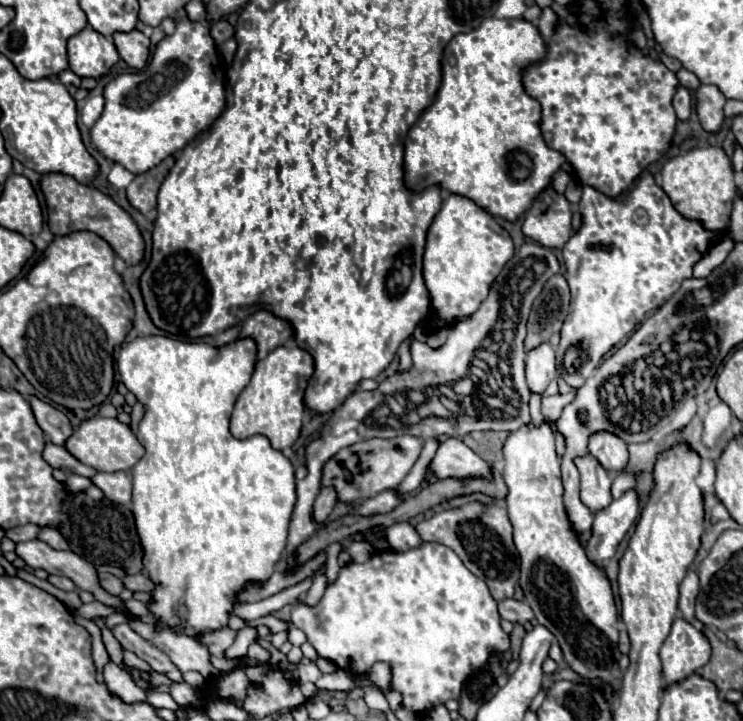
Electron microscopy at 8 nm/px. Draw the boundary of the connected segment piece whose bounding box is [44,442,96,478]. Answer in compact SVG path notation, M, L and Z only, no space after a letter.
M46 442L44 446L44 460L52 466L52 468L60 468L60 470L70 470L74 474L80 474L80 476L94 476L96 470L78 462L64 446L58 446L58 444L52 444L52 442Z

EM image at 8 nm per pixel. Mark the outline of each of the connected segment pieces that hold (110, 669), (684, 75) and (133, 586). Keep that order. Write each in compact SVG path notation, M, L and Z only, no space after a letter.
M108 662L102 668L102 676L104 676L104 684L106 684L108 692L112 696L120 698L124 704L134 704L134 702L146 702L148 704L144 690L138 688L120 666Z
M682 68L680 72L676 72L676 76L678 76L678 80L680 80L680 86L684 86L684 88L692 88L692 90L696 90L696 88L700 88L700 80L698 80L698 76L694 74L694 72L690 72L690 70L686 70L686 68Z
M126 574L122 578L122 584L126 590L132 590L132 592L150 592L152 590L152 584L144 574Z

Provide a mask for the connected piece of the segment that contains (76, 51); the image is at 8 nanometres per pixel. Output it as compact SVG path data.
M86 26L68 40L70 70L80 78L100 78L120 60L112 40Z

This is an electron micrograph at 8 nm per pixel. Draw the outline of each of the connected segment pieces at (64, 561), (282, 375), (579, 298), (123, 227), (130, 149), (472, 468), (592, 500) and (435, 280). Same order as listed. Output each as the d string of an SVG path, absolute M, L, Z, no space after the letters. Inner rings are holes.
M28 540L28 542L18 542L16 544L16 554L32 568L44 568L48 574L64 574L66 578L70 578L76 586L80 586L82 590L88 590L96 596L96 600L110 604L110 606L120 606L120 598L102 592L102 588L98 588L98 576L92 564L88 564L84 558L80 558L74 552L60 552L50 548L46 542L42 540Z
M296 344L278 346L264 360L258 360L250 384L242 390L234 406L230 426L232 436L238 440L246 440L254 434L262 434L270 440L272 448L276 450L290 448L300 434L304 416L302 396L312 372L314 372L312 356L306 350L298 348Z
M650 172L640 176L623 203L584 186L578 206L582 228L562 248L570 286L570 312L562 324L556 352L558 374L570 388L582 386L602 356L630 334L646 312L662 306L678 292L682 282L692 278L692 266L724 236L724 232L706 232L698 222L682 218ZM592 244L606 244L612 250L592 250ZM570 346L578 346L586 356L574 372L564 368L564 354Z
M44 174L40 178L40 188L44 192L48 204L48 226L54 236L64 236L76 230L90 230L104 238L114 252L126 262L136 264L144 256L144 242L136 222L130 218L126 210L122 210L110 196L100 190L74 180L68 174Z
M182 18L182 20L178 22L178 26L176 26L176 32L174 32L172 36L166 36L166 38L156 46L156 52L154 52L150 64L148 64L142 72L122 74L122 76L118 76L118 78L114 78L112 82L108 82L108 86L104 88L104 100L106 100L104 112L102 112L102 116L98 118L98 122L92 126L90 136L92 136L94 144L96 144L98 152L100 152L102 156L106 156L108 160L112 160L112 162L124 166L124 168L130 170L132 174L144 174L144 172L148 172L150 168L154 168L156 164L160 164L164 158L168 158L168 156L172 156L174 152L182 150L182 148L188 144L188 140L194 140L200 132L204 132L206 128L210 128L210 126L220 118L220 114L222 114L224 108L226 108L224 68L220 68L220 60L218 60L218 54L216 54L216 46L214 46L214 42L212 42L212 38L210 38L210 28L204 26L204 24L200 24L200 22L190 22L188 18Z
M446 438L440 444L432 458L432 470L438 478L492 478L492 466L474 454L460 438Z
M590 454L574 460L580 470L580 500L592 514L604 510L612 502L612 480L608 472Z
M450 194L442 202L432 226L424 252L424 282L430 292L430 316L426 330L434 332L470 318L482 300L486 300L498 272L514 254L512 238L498 222L464 196Z

